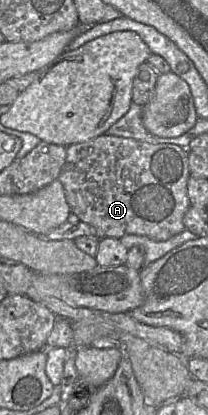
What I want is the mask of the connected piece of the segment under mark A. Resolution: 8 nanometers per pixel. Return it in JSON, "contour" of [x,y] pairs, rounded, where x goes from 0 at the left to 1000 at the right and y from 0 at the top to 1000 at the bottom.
{"contour":[[[519,320],[322,352],[317,386],[279,424],[346,513],[466,549],[486,573],[577,576],[611,564],[793,581],[889,554],[880,525],[918,496],[899,467],[913,429],[904,359],[846,347],[731,347]]]}

